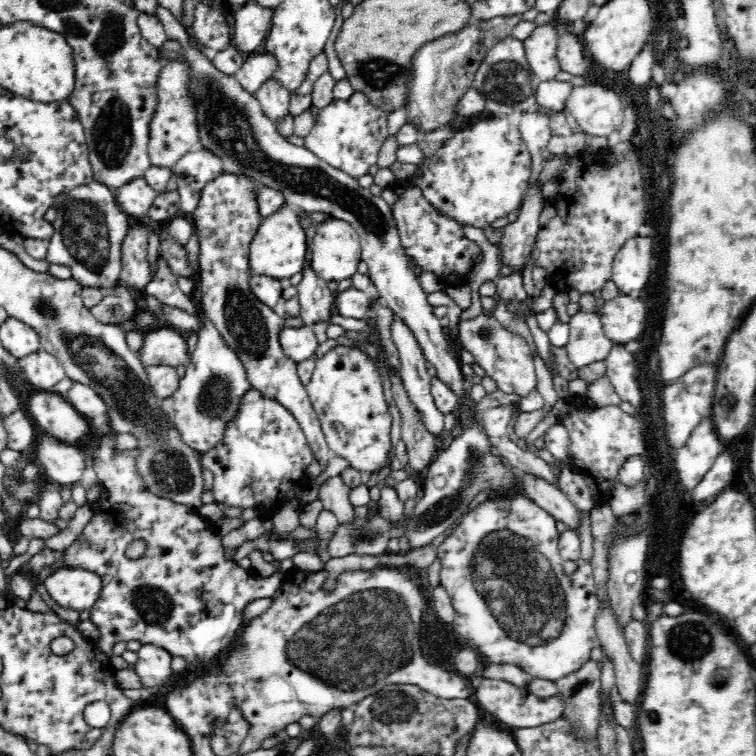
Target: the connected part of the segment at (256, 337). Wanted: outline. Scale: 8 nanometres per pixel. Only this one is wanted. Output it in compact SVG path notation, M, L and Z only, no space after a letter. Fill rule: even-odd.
M223 172L202 189L200 206L189 217L195 222L199 234L200 282L196 286L196 299L200 302L205 318L210 320L211 324L218 329L218 332L226 340L228 347L239 356L245 366L249 384L256 390L261 390L266 396L281 402L295 416L309 442L313 460L320 465L320 474L326 472L333 454L324 440L320 421L318 421L318 417L316 417L316 413L314 413L314 409L308 400L305 384L298 376L296 361L285 356L280 347L278 332L284 326L282 316L276 313L274 309L268 309L266 304L256 302L256 297L250 291L249 280L252 277L250 273L252 270L249 268L248 246L261 218L258 214L255 196L253 196L252 183L246 177Z

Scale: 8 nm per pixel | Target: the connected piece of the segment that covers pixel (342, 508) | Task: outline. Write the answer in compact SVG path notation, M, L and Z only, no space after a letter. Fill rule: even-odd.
M341 475L328 478L323 488L324 497L321 498L323 508L331 510L339 522L354 518L354 506L349 501L349 490L350 487L342 481Z

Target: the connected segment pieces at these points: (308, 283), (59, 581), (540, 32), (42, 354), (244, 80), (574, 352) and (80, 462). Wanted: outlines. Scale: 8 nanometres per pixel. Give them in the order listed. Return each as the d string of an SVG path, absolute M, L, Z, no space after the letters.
M311 269L303 270L303 279L297 285L299 306L297 315L306 326L330 324L334 316L334 294L325 280Z
M72 565L54 569L42 584L58 605L78 612L94 607L104 586L98 573Z
M546 19L536 25L530 36L522 41L530 71L540 82L550 81L561 71L552 46L556 42L556 27Z
M42 349L18 361L19 368L28 378L30 385L36 387L38 391L45 391L67 377L58 359Z
M251 53L247 55L243 66L234 76L246 92L256 95L258 90L271 78L271 73L276 68L275 61L270 55Z
M578 311L567 323L569 339L565 345L568 358L576 368L604 360L613 342L606 338L598 313Z
M38 440L35 460L41 466L46 478L59 488L63 484L71 485L71 488L80 484L86 468L86 454L78 446L60 441L47 443Z

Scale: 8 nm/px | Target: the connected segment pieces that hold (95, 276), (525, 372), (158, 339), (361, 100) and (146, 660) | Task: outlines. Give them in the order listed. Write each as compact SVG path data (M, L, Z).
M93 178L66 191L54 196L52 208L57 210L51 225L55 238L50 239L46 262L70 269L71 279L83 287L108 286L119 278L120 242L130 216L119 207L113 189L105 182Z
M483 312L475 318L466 320L458 316L453 334L460 342L461 348L470 352L485 374L496 381L498 391L526 395L535 389L537 385L535 364L526 341L500 325L495 316L488 317Z
M172 328L148 332L143 338L143 349L138 352L143 364L146 367L152 364L187 367L191 363L192 350L183 337Z
M358 92L350 100L334 99L320 110L318 124L306 136L305 147L350 176L362 176L376 162L378 150L389 137L386 117L387 113L374 110L370 102Z
M142 645L137 653L134 671L144 687L161 687L174 680L176 673L171 665L173 656L166 649L156 645Z

